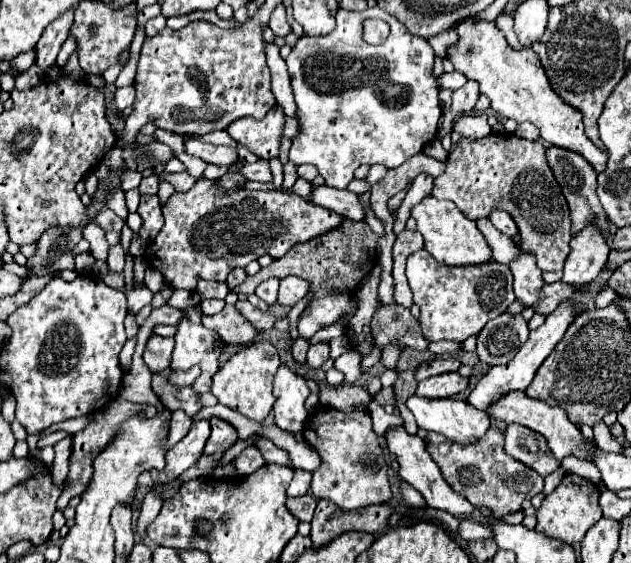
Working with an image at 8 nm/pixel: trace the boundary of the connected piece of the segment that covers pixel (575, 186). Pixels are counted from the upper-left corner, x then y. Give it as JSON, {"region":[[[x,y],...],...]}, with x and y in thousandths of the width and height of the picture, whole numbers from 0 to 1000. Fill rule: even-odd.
{"region":[[[873,259],[867,266],[867,284],[870,295],[880,309],[880,320],[889,330],[892,348],[899,352],[902,362],[902,377],[905,377],[905,419],[918,416],[924,405],[930,405],[933,398],[940,398],[959,423],[965,419],[965,394],[962,394],[962,380],[949,362],[949,352],[943,345],[946,337],[946,309],[937,302],[937,291],[930,284],[924,284],[918,274],[905,270],[905,266],[892,266],[883,259]]]}

